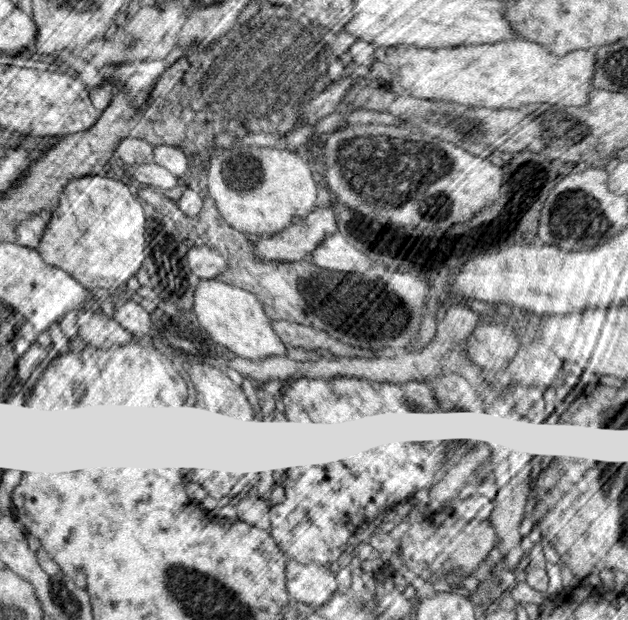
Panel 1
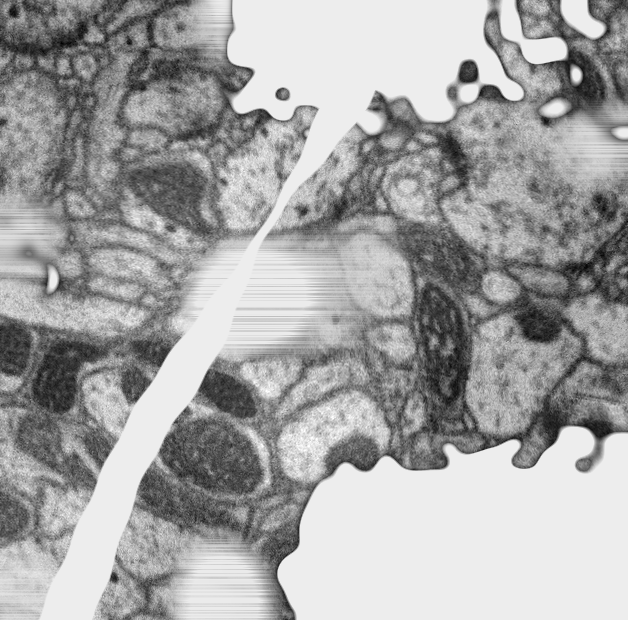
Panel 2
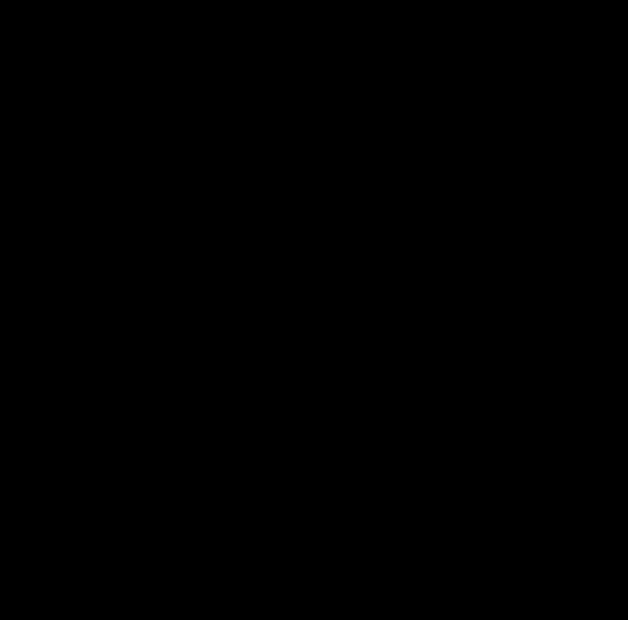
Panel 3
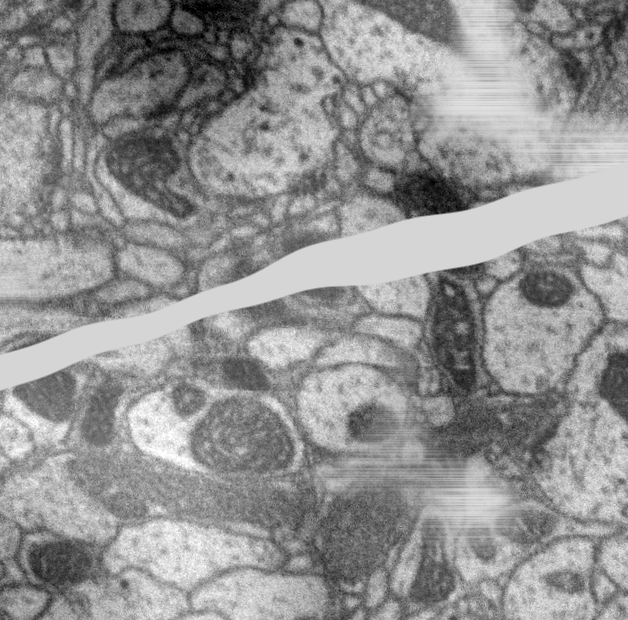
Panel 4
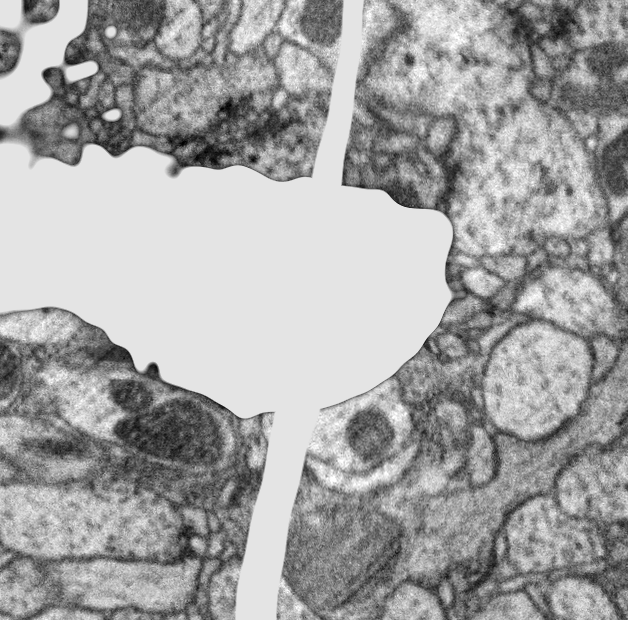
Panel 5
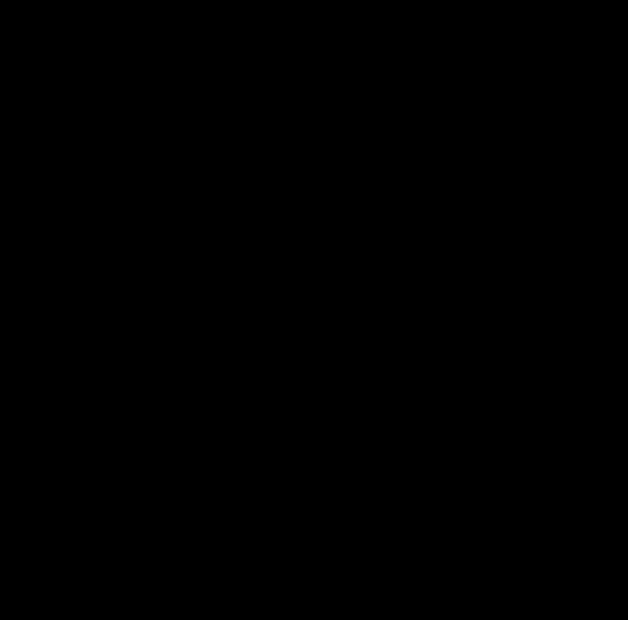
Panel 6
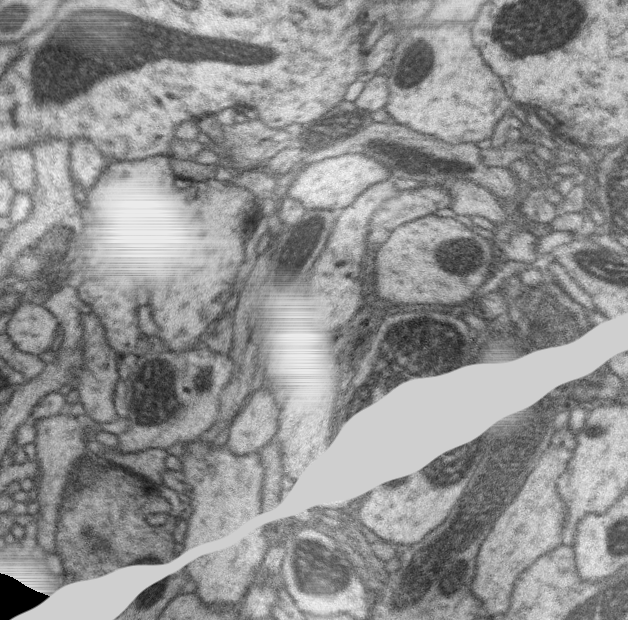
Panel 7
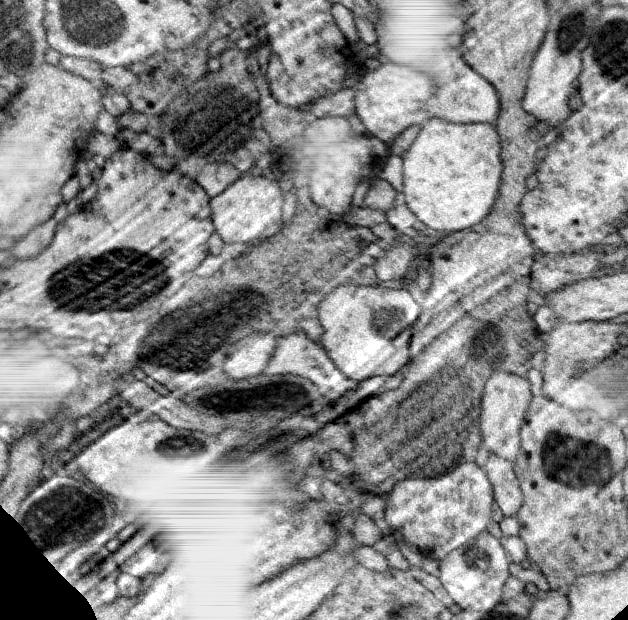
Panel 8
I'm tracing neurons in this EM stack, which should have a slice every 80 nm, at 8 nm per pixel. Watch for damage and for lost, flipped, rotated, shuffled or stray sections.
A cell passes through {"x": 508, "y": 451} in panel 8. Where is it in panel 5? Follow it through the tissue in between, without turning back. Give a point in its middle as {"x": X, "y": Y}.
{"x": 411, "y": 610}

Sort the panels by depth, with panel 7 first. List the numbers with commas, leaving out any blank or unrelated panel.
7, 4, 2, 1, 5, 8

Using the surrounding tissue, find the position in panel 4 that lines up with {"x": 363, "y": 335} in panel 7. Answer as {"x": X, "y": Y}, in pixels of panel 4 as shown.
{"x": 253, "y": 377}

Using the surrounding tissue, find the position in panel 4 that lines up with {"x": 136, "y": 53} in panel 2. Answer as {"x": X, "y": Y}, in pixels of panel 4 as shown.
{"x": 101, "y": 36}

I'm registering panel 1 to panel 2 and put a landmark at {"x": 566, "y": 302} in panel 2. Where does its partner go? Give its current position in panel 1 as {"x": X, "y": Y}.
{"x": 64, "y": 302}

